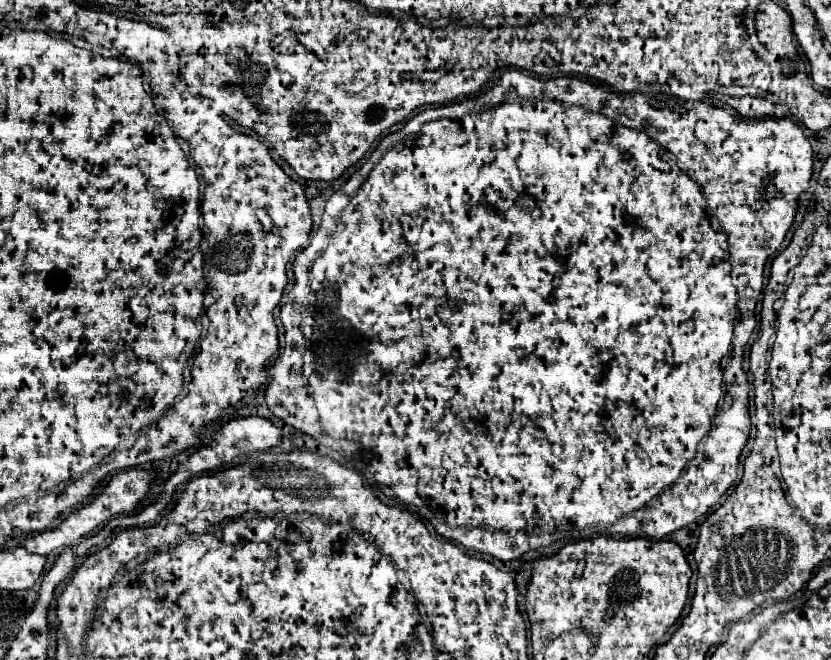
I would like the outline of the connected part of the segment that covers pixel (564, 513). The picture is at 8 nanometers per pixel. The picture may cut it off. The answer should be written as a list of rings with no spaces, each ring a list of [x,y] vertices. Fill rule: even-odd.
[[[514,70],[504,72],[490,90],[474,99],[474,102],[477,102],[477,106],[480,106],[481,109],[484,109],[487,103],[494,109],[466,113],[464,117],[442,117],[442,119],[436,119],[436,121],[434,121],[435,109],[427,109],[415,115],[407,122],[406,127],[402,129],[403,131],[398,131],[400,135],[396,135],[396,139],[400,139],[400,141],[394,141],[394,133],[386,135],[378,143],[378,147],[372,151],[370,159],[362,167],[358,167],[348,177],[348,181],[328,199],[326,211],[322,215],[322,223],[320,223],[318,231],[312,235],[310,245],[296,255],[294,265],[292,265],[296,283],[294,283],[294,287],[288,295],[288,301],[280,309],[280,319],[286,327],[286,345],[284,345],[284,353],[278,357],[278,361],[270,369],[270,381],[266,385],[266,403],[268,403],[270,411],[276,417],[280,417],[280,422],[284,426],[282,428],[283,438],[301,437],[304,441],[304,447],[310,451],[316,451],[320,455],[327,455],[327,453],[329,455],[329,447],[339,452],[342,449],[344,455],[348,455],[348,457],[341,456],[343,465],[359,472],[363,469],[370,471],[376,483],[380,483],[380,485],[384,483],[384,485],[392,487],[392,491],[404,503],[418,507],[420,515],[432,519],[432,513],[434,513],[434,517],[442,519],[450,527],[464,527],[464,529],[448,529],[448,533],[444,533],[444,537],[454,539],[460,545],[464,545],[466,549],[472,549],[476,553],[492,555],[494,559],[500,559],[500,561],[512,561],[512,559],[520,559],[524,553],[531,549],[551,545],[554,541],[562,539],[565,534],[568,535],[568,539],[572,537],[576,541],[576,533],[579,537],[583,530],[584,539],[592,539],[598,533],[600,535],[612,535],[612,537],[664,539],[666,535],[670,535],[670,533],[686,527],[688,523],[694,523],[698,517],[706,515],[720,501],[720,497],[732,487],[732,483],[736,479],[738,457],[740,457],[740,451],[744,449],[744,445],[748,441],[748,433],[750,433],[748,377],[742,369],[742,353],[744,353],[746,341],[740,341],[740,343],[734,341],[732,357],[730,357],[730,363],[728,363],[728,345],[732,341],[732,329],[736,325],[736,301],[738,301],[738,311],[740,313],[754,313],[758,295],[762,293],[762,285],[764,285],[764,279],[762,279],[764,277],[764,263],[784,241],[784,235],[790,229],[790,225],[794,221],[794,215],[796,215],[796,209],[798,209],[798,195],[802,191],[806,191],[808,185],[810,185],[812,147],[810,147],[810,141],[806,139],[806,135],[802,133],[802,127],[794,119],[752,119],[752,121],[748,121],[748,119],[734,117],[734,115],[730,115],[728,111],[724,111],[720,107],[710,105],[708,101],[684,101],[684,99],[672,97],[672,95],[648,97],[643,93],[620,94],[610,92],[603,86],[591,81],[578,79],[572,79],[566,88],[563,103],[567,105],[556,103],[556,101],[528,101],[528,99],[506,101],[506,103],[499,105],[504,101],[505,79],[514,79],[514,76]],[[708,205],[714,209],[714,215],[718,217],[720,223],[718,221],[714,223],[714,217],[710,215]]]

